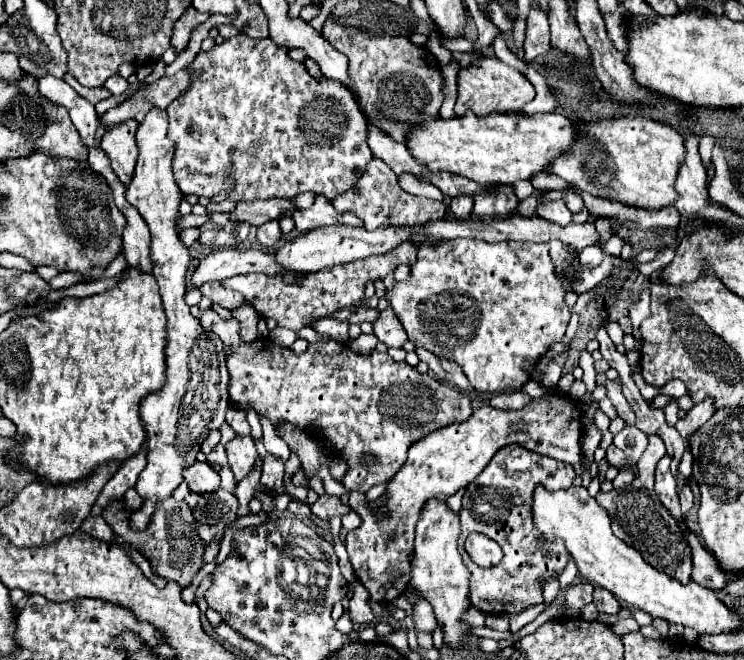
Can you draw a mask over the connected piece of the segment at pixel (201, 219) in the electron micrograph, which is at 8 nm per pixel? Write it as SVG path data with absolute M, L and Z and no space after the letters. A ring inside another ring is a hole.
M189 214L189 216L183 216L181 220L179 220L179 228L181 230L185 230L185 228L191 228L191 226L201 226L201 224L205 224L209 220L209 214L205 214L205 216L195 216L195 214Z

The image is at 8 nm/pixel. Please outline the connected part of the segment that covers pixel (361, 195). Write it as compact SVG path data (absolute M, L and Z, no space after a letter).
M371 160L369 168L365 168L365 174L361 180L349 190L343 192L333 200L333 206L337 212L353 212L359 218L363 218L367 230L375 230L379 226L413 226L413 224L425 224L429 220L441 220L445 216L445 204L429 198L411 196L397 184L397 176L393 170L389 170L381 160Z

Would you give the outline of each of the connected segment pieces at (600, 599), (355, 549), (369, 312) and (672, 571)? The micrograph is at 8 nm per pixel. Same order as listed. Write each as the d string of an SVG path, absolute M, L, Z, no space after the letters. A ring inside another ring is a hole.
M595 588L595 606L603 614L617 614L621 610L615 596L611 592L605 592L605 588Z
M557 392L551 396L535 398L521 410L497 410L493 406L481 406L471 414L467 422L439 428L409 448L407 462L393 476L393 480L387 482L389 518L371 514L365 494L351 492L349 506L363 518L363 524L357 530L347 532L345 546L353 570L359 582L369 590L371 600L389 604L407 588L411 578L409 554L413 552L415 524L419 520L421 508L431 496L447 500L459 488L471 484L471 480L481 470L485 470L497 450L507 444L521 444L527 450L551 456L555 460L577 464L583 458L583 432L585 426L581 402L569 400L569 396L561 396Z
M359 308L359 310L355 310L355 312L349 316L349 323L373 323L377 320L377 316L379 316L379 312L377 312L377 310L373 310L373 308Z
M657 434L649 436L649 446L637 462L639 478L633 480L633 484L623 488L623 490L599 492L595 500L605 508L607 516L611 518L611 528L613 528L613 534L617 538L621 538L621 540L625 540L625 544L637 548L637 552L641 552L643 560L647 564L651 564L653 568L657 568L659 572L665 572L667 576L687 584L687 582L691 582L691 550L689 550L689 544L685 542L681 528L677 526L673 516L663 508L663 504L659 502L655 490L653 490L655 468L657 468L657 462L663 456L665 456L663 440Z

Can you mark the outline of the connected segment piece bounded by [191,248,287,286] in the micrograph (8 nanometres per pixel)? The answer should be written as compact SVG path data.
M221 248L215 254L209 254L199 262L197 270L191 276L195 286L201 286L209 280L225 280L239 274L261 272L265 276L277 276L287 272L281 268L273 254L259 250L237 250L237 248Z

